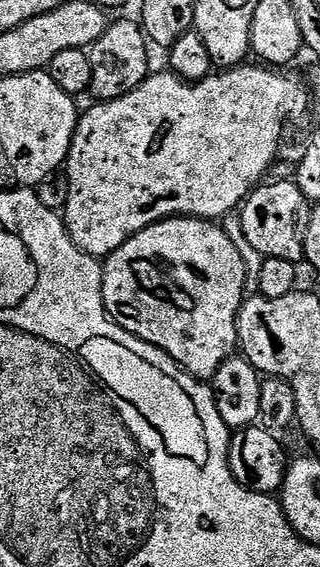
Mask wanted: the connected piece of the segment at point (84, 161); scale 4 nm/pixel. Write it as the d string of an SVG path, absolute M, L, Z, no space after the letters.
M238 66L226 68L211 74L206 80L198 80L190 83L173 75L168 70L151 74L131 94L127 94L118 100L107 100L94 103L89 113L82 115L77 122L77 129L71 142L71 150L67 161L69 168L69 197L65 200L65 212L63 219L65 228L70 238L79 246L81 252L98 258L109 258L115 250L119 250L135 234L142 232L147 226L158 224L160 220L171 220L178 216L191 216L199 220L220 221L229 213L236 213L245 203L250 192L258 187L266 179L267 173L274 167L278 159L277 151L281 148L281 135L285 132L285 120L299 115L304 104L301 84L293 76L288 76L288 71L274 70L269 66L257 66L261 68L249 68L250 66Z

